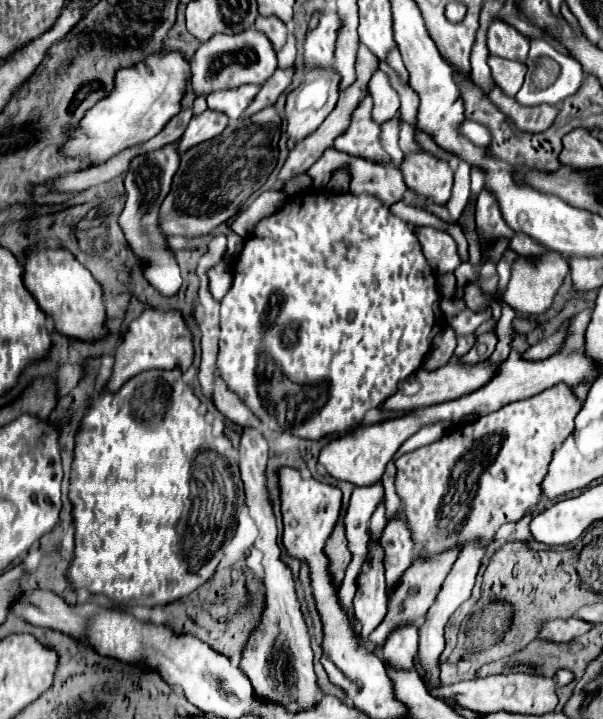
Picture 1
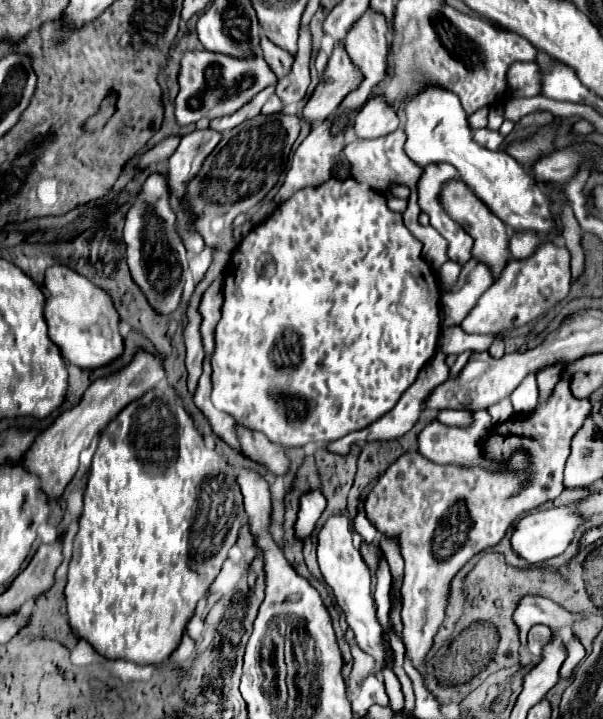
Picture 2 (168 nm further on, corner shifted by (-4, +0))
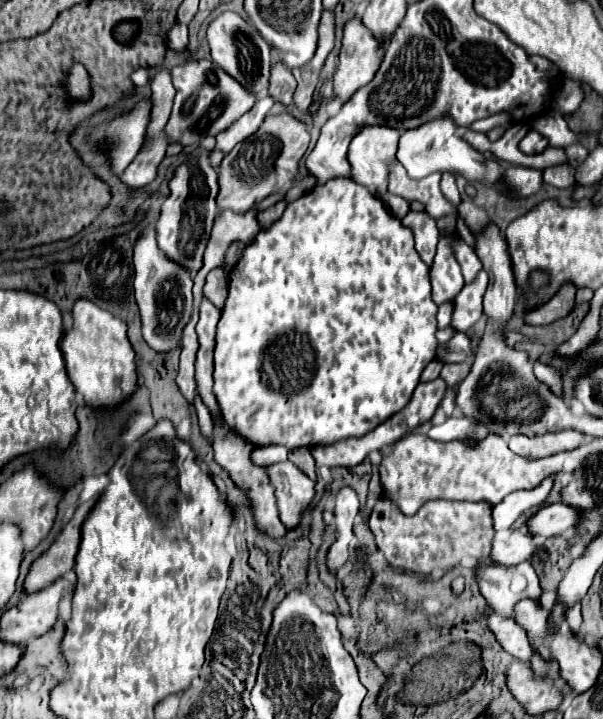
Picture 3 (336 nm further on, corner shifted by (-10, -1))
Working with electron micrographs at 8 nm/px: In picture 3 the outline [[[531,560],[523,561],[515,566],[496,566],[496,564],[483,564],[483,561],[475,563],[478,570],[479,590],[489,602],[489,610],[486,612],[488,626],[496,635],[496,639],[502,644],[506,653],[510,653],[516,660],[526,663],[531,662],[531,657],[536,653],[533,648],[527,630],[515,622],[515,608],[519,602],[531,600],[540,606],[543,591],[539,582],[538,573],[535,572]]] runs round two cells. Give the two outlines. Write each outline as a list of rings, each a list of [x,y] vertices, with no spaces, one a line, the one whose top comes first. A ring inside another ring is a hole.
[[[531,560],[523,561],[515,566],[496,566],[496,564],[483,564],[483,561],[475,563],[478,570],[479,590],[489,602],[490,608],[493,608],[498,615],[504,618],[511,618],[515,621],[515,608],[519,602],[531,600],[540,606],[541,595],[543,591],[539,582],[538,573],[535,572]]]
[[[493,608],[487,610],[486,617],[489,628],[496,635],[505,652],[510,653],[516,660],[530,663],[536,651],[529,640],[527,630],[517,625],[511,618],[498,615]]]

